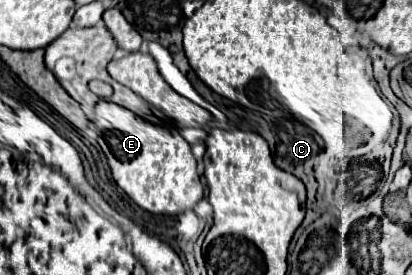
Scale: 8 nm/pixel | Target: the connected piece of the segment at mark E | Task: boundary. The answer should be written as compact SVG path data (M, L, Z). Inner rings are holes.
M100 100L96 104L98 144L104 150L116 184L144 210L152 214L182 214L192 210L204 196L204 186L198 176L198 164L190 144L178 130L150 124L130 110Z

